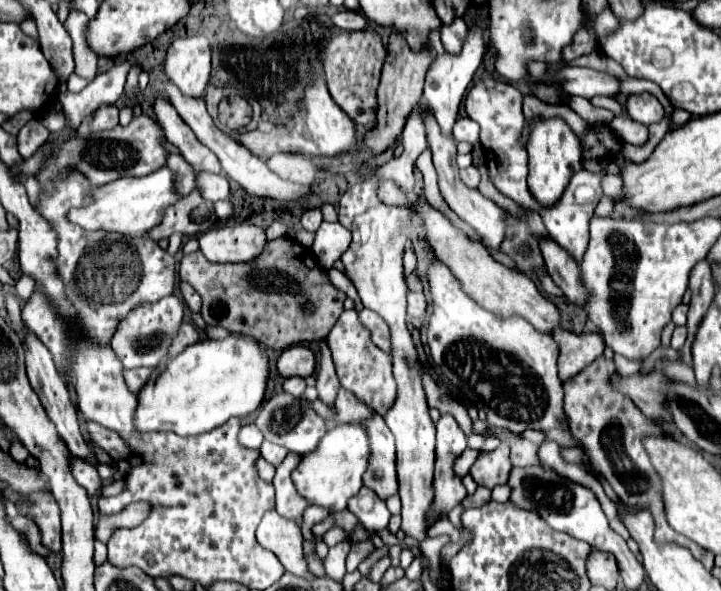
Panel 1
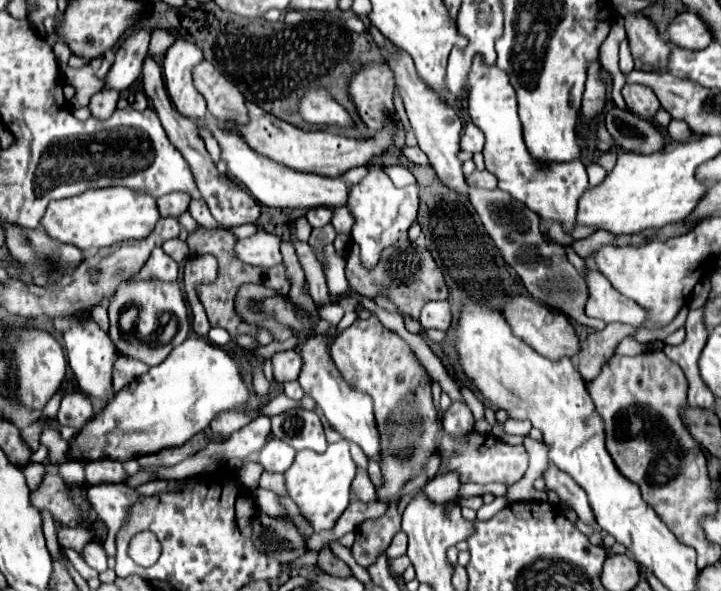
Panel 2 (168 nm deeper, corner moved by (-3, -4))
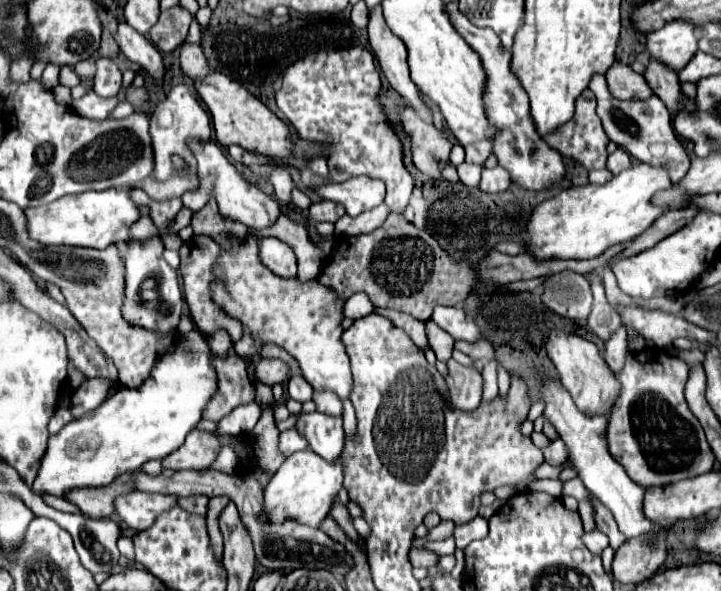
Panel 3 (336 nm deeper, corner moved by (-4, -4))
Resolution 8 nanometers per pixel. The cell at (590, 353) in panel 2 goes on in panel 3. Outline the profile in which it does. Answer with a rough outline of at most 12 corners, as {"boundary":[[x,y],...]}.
{"boundary":[[619,327],[607,341],[603,359],[621,371],[627,353],[627,329]]}

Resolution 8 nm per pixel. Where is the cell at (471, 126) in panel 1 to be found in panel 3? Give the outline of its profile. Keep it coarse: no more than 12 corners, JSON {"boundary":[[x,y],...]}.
{"boundary":[[491,141],[469,143],[465,161],[483,165],[491,153]]}

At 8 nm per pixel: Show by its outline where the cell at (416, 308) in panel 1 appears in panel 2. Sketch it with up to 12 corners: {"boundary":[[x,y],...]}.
{"boundary":[[428,301],[420,323],[426,329],[448,331],[452,311],[448,301]]}

